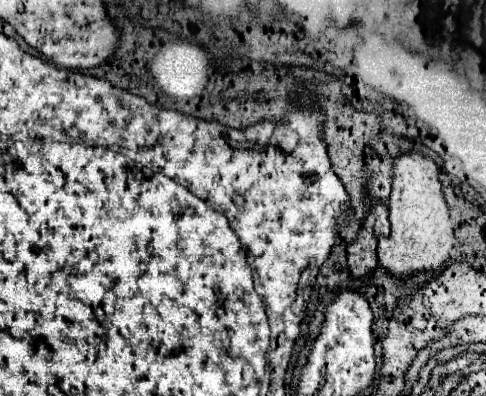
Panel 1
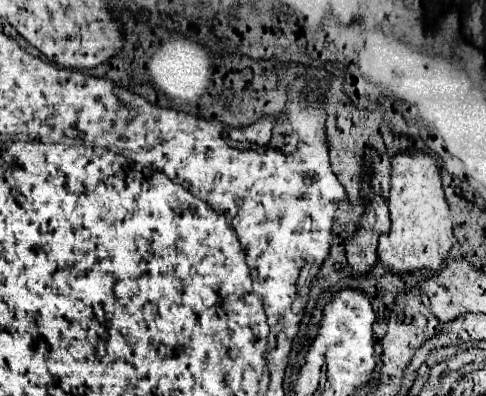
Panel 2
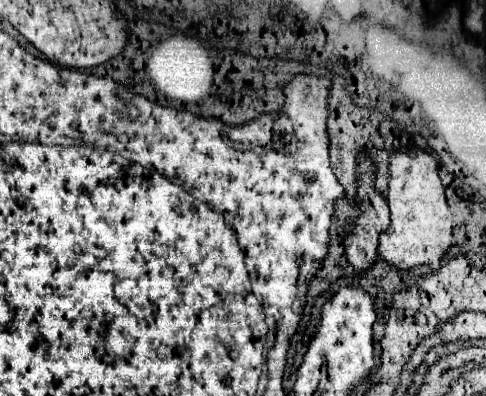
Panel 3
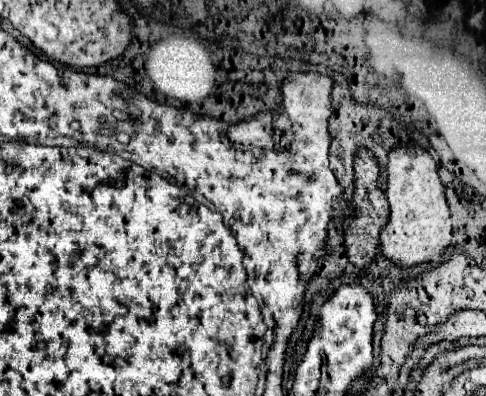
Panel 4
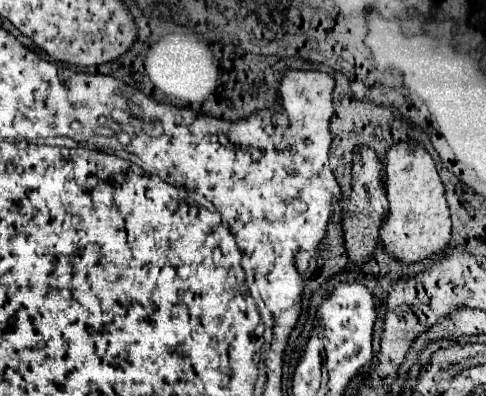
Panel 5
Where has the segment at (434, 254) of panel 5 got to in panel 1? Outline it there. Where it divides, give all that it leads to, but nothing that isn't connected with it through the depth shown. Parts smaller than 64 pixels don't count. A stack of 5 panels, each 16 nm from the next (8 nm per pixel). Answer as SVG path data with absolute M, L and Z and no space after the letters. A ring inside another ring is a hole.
M402 154L394 158L394 182L390 192L390 234L378 240L378 260L390 274L402 278L416 270L440 270L450 260L454 232L450 210L444 200L438 166L422 154Z

